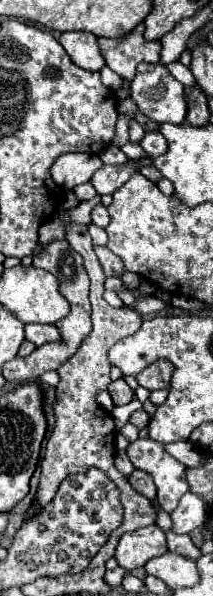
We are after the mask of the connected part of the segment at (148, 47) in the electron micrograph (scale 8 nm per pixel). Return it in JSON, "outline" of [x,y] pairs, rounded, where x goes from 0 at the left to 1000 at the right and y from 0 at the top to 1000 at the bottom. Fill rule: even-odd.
{"outline":[[[648,39],[601,59],[554,65],[460,65],[469,89],[498,109],[582,129],[601,139],[629,133],[648,106],[751,106],[751,69],[676,65],[676,39]]]}

